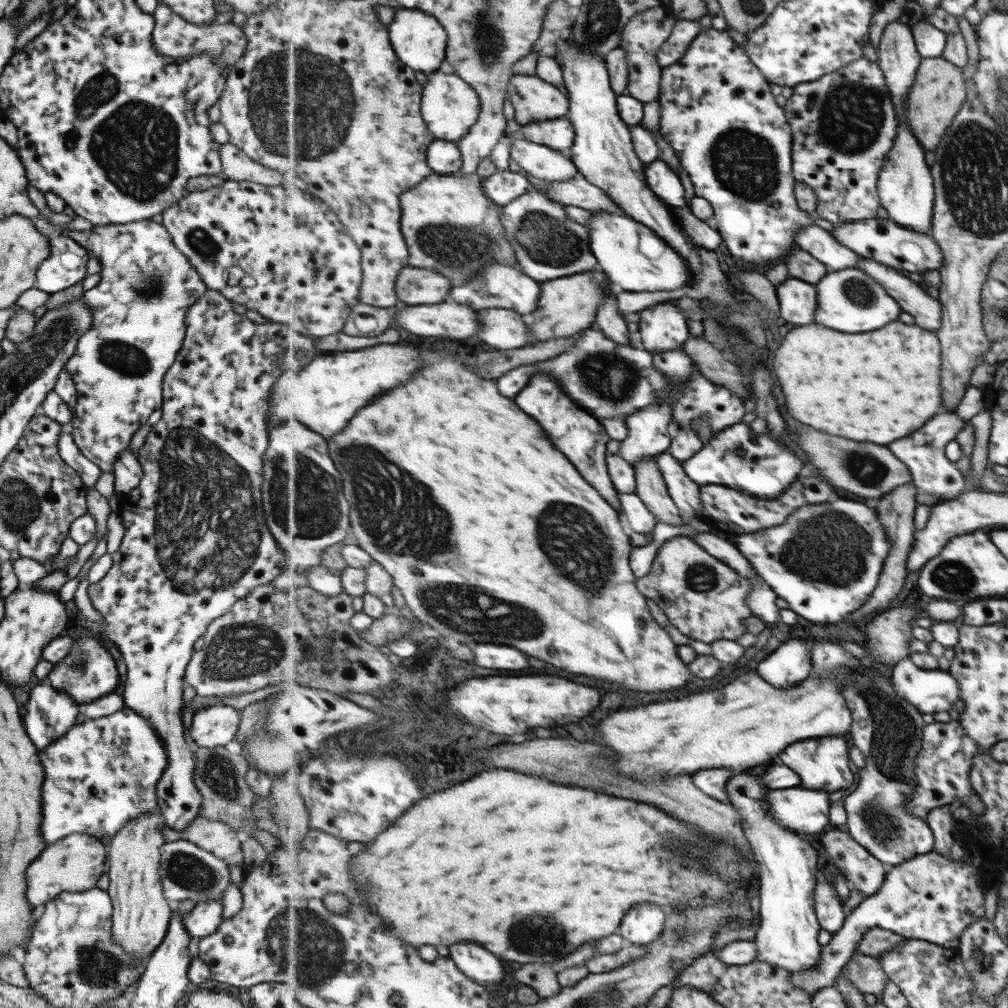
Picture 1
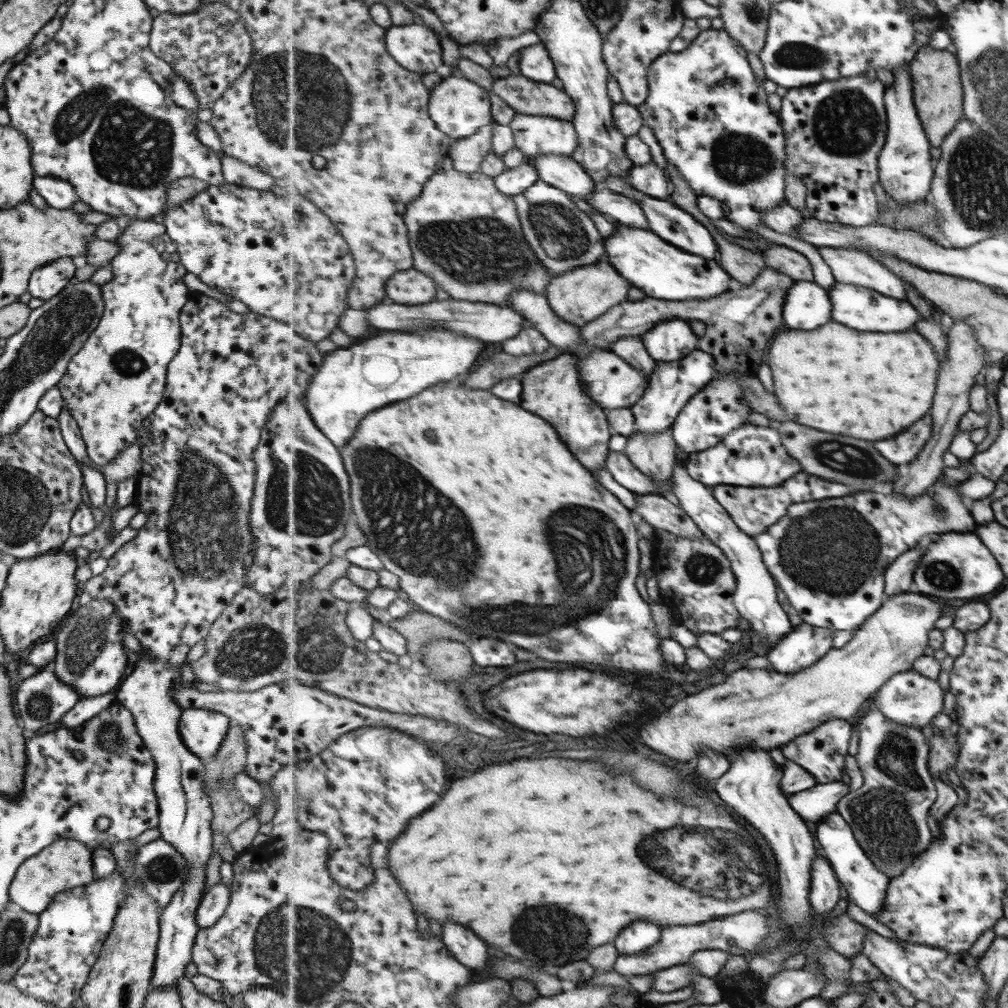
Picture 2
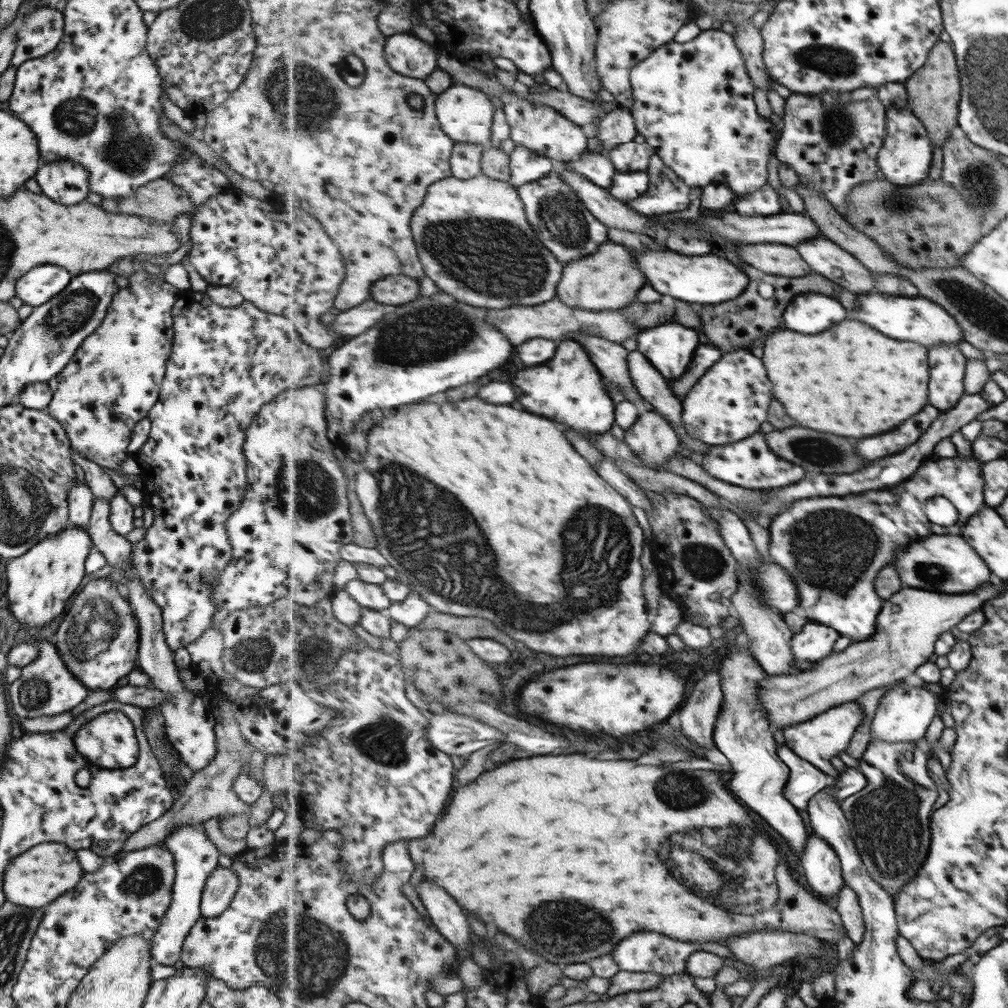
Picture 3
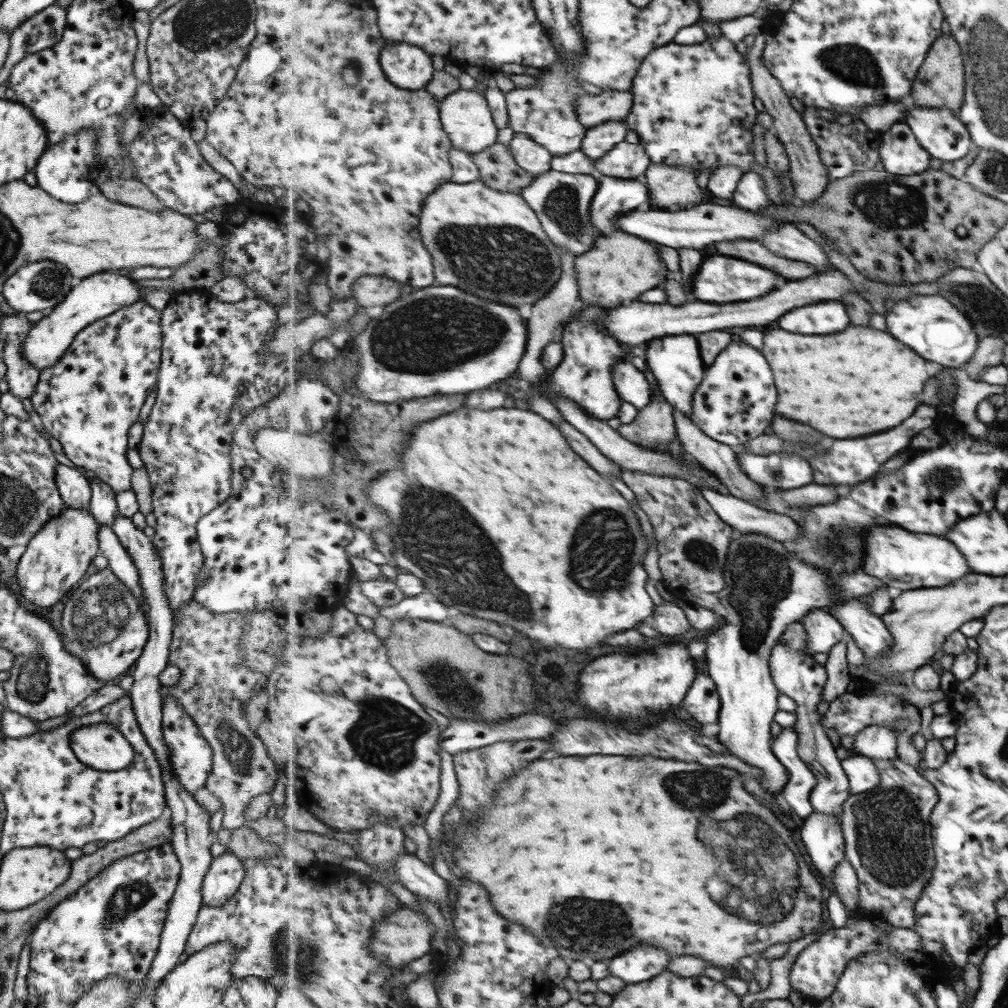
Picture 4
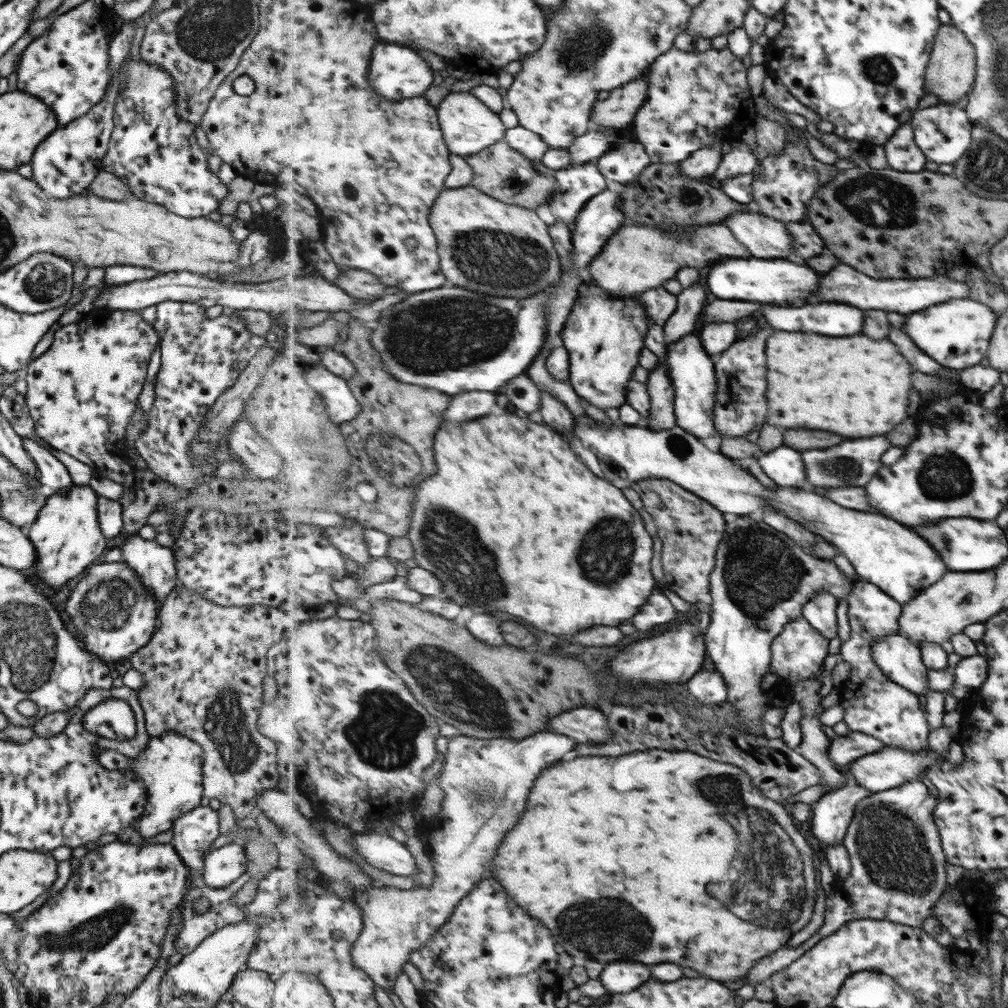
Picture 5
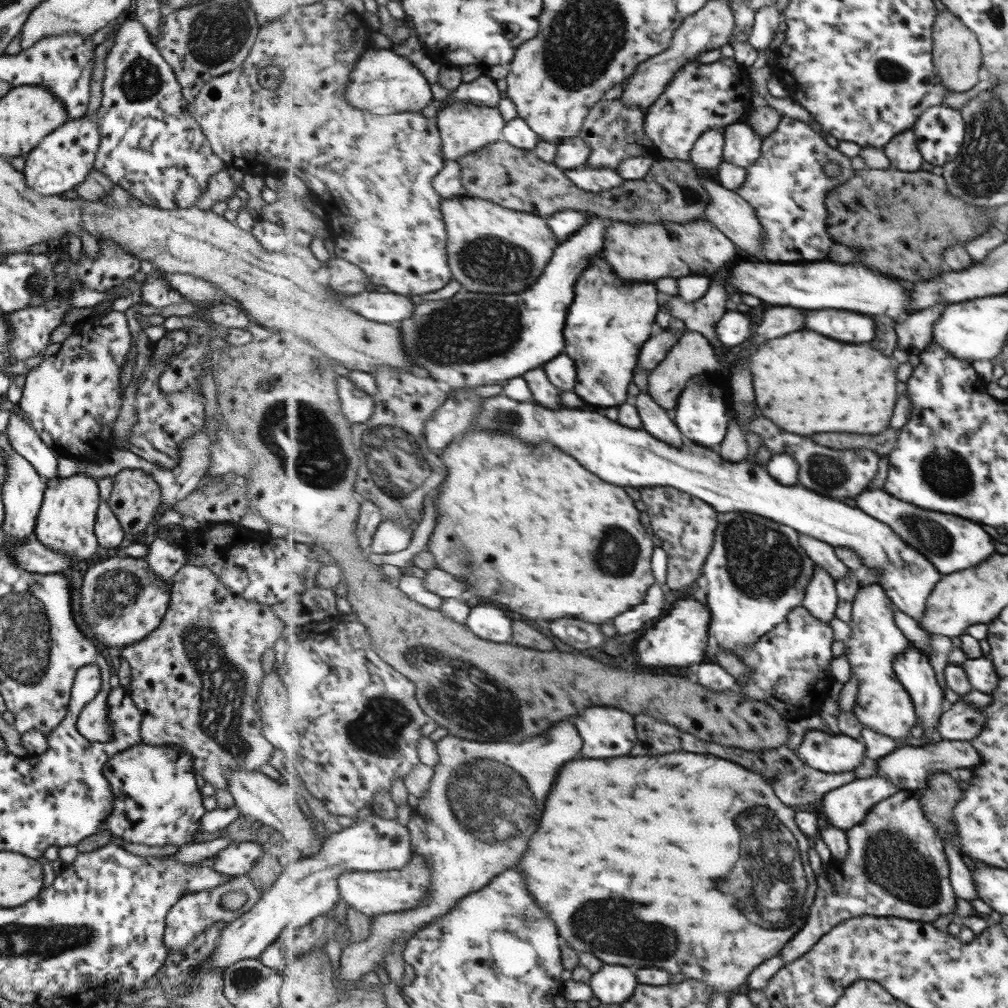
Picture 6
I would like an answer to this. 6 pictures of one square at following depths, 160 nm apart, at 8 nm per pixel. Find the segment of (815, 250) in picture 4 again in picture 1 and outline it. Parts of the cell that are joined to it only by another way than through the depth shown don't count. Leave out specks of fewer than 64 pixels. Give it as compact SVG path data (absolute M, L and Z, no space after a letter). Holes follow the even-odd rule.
M863 257L856 266L872 276L880 286L887 288L887 292L903 304L903 310L917 316L917 324L938 332L942 325L942 303L929 296L923 283L913 282L911 278L899 274L894 267L887 266L875 259Z

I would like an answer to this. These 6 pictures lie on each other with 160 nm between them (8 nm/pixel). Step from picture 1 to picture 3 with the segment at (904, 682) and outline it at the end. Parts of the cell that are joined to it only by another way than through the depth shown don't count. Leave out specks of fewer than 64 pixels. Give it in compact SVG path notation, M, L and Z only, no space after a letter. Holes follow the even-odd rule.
M898 683L898 686L892 688L879 702L872 723L872 739L891 743L921 740L927 734L933 720L940 715L940 703L941 696L923 687Z

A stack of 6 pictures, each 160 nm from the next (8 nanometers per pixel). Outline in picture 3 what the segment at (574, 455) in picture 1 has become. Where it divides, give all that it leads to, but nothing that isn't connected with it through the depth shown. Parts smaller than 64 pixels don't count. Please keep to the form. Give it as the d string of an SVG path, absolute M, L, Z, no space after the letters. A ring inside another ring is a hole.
M564 339L560 342L553 360L519 372L511 382L519 392L519 402L529 412L539 412L543 416L551 416L557 422L569 424L587 438L609 432L613 424L616 424L617 402L607 390L598 366L579 341Z

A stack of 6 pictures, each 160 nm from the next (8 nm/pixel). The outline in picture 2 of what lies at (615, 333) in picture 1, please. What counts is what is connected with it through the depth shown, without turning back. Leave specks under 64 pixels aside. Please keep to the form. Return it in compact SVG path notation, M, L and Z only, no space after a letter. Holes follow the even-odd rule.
M622 336L610 348L615 354L621 356L623 360L638 368L649 379L650 384L651 375L657 368L657 361L649 354L641 336Z

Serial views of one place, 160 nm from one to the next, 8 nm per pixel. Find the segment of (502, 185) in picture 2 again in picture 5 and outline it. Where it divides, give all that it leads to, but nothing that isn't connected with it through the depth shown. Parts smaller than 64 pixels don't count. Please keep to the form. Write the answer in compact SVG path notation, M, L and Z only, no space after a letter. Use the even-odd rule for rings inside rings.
M517 126L507 131L505 140L517 152L521 152L523 156L533 160L533 162L541 162L543 164L543 156L550 150L550 144L543 140L538 133L532 132L530 129Z

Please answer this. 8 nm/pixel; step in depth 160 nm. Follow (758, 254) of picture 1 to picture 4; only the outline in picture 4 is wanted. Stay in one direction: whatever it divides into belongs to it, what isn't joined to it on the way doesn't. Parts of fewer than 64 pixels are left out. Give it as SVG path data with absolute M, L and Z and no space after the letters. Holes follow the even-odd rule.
M708 36L705 42L691 46L673 42L645 57L634 80L634 104L626 121L646 148L652 163L687 166L697 172L709 169L710 174L723 166L737 166L745 174L751 171L755 162L751 144L757 120L753 85L749 63L745 62L741 52L737 52L735 42L726 36Z

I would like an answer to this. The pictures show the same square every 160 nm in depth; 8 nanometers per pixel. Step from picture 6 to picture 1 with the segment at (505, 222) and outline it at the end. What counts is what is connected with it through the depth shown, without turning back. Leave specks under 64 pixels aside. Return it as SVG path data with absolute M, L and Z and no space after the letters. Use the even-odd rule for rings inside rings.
M461 171L439 175L433 173L421 184L402 194L402 232L410 248L410 265L417 268L431 268L451 280L453 286L463 286L476 274L484 272L494 262L523 270L516 259L514 246L505 238L502 214L504 207L497 204L484 189L483 177L477 172L465 174Z

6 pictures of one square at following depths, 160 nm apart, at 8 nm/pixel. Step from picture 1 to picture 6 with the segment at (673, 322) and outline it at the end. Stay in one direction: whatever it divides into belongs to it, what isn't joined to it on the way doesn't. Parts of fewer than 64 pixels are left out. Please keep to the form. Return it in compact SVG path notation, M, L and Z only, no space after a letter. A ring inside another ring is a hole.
M707 374L695 376L682 391L676 408L676 424L685 437L693 442L711 449L718 449L726 439L730 428L730 422L734 418L731 407L726 403L724 394L714 382L711 382Z

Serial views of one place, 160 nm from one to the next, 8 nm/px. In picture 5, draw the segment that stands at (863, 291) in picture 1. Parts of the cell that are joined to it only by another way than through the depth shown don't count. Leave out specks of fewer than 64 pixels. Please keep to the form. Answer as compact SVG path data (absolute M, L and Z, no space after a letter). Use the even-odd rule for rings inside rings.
M952 298L925 310L912 312L906 318L903 326L915 344L939 364L957 372L974 366L987 355L991 334L997 323L996 314L986 304L969 298Z

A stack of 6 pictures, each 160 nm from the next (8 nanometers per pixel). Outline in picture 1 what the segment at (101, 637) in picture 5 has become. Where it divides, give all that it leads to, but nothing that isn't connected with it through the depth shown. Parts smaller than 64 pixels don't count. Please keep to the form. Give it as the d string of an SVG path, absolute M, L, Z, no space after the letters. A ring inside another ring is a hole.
M84 628L77 629L71 634L73 646L61 660L53 664L47 677L49 684L59 692L69 695L75 704L89 704L92 700L113 693L113 689L119 684L119 674L115 669L115 661L109 652L99 644L99 640L93 638L93 634Z

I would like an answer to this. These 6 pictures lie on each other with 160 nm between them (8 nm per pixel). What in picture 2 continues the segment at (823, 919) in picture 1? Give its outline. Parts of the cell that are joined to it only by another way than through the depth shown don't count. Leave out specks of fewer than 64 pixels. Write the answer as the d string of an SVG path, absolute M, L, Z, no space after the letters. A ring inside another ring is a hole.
M817 856L812 868L812 887L810 901L812 908L819 915L833 912L833 908L839 904L839 900L846 896L842 883L831 861L825 856Z

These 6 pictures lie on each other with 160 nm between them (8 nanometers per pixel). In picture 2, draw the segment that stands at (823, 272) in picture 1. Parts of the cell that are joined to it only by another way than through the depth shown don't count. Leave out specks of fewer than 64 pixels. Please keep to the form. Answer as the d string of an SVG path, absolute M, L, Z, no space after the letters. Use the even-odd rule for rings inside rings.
M775 244L773 248L763 250L763 257L766 266L787 274L796 281L814 281L814 265L802 252Z

